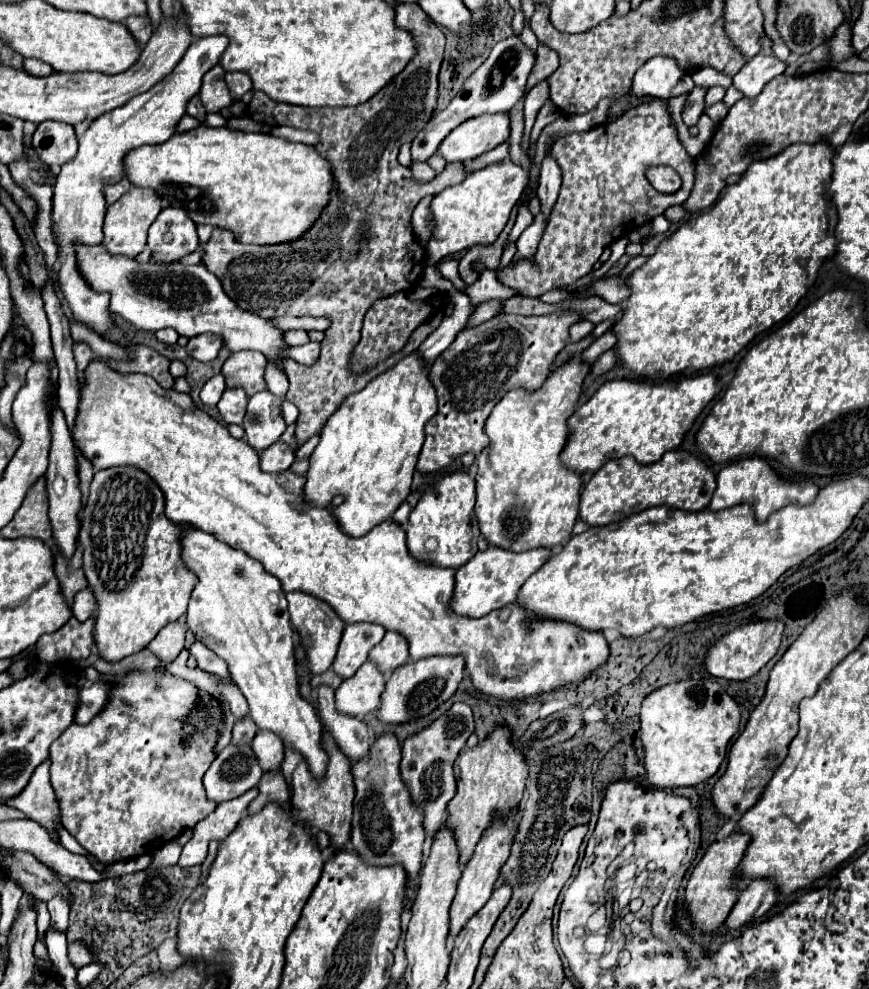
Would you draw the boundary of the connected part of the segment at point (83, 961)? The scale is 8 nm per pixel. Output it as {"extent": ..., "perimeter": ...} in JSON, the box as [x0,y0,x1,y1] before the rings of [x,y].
{"extent":[68,940,92,968],"perimeter":[[[74,940],[72,944],[68,944],[68,960],[72,962],[74,968],[88,966],[92,964],[92,948],[88,948],[84,940]]]}

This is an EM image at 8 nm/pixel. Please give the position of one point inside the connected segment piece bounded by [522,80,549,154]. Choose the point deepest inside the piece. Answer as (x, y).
(536, 97)

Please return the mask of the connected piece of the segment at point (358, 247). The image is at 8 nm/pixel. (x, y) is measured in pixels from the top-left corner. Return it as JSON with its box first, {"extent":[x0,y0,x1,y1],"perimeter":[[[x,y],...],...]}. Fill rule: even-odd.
{"extent":[204,4,470,446],"perimeter":[[[398,4],[396,6],[396,18],[394,24],[406,32],[412,34],[416,40],[416,56],[408,62],[408,66],[376,96],[372,96],[368,102],[360,106],[346,106],[346,108],[304,108],[304,106],[288,106],[270,100],[264,92],[254,90],[252,102],[248,104],[248,114],[252,120],[270,124],[270,126],[292,126],[302,130],[312,130],[320,136],[318,144],[314,146],[320,156],[324,156],[332,166],[334,176],[334,188],[330,192],[330,202],[320,212],[318,220],[304,232],[304,236],[288,242],[288,244],[268,244],[268,246],[256,246],[256,244],[240,244],[232,232],[224,228],[214,228],[212,238],[206,244],[204,254],[204,266],[216,274],[226,290],[226,294],[238,304],[238,308],[252,312],[262,318],[276,318],[276,316],[324,316],[330,320],[328,330],[324,332],[324,340],[320,342],[320,358],[312,366],[298,364],[292,358],[284,358],[284,370],[290,380],[290,390],[286,394],[286,400],[298,406],[300,416],[296,420],[296,446],[302,446],[308,442],[314,434],[318,434],[328,418],[340,408],[340,404],[354,392],[360,392],[366,388],[368,382],[374,380],[376,374],[382,374],[384,370],[392,368],[404,356],[416,351],[422,342],[441,323],[444,312],[440,311],[431,316],[429,321],[421,324],[409,338],[402,350],[390,356],[386,362],[378,364],[376,368],[364,372],[364,374],[350,374],[348,362],[350,352],[354,344],[360,340],[360,328],[362,318],[366,310],[372,306],[374,300],[390,296],[398,290],[410,290],[418,284],[418,242],[414,240],[412,232],[408,230],[410,218],[414,212],[414,206],[428,194],[438,194],[446,186],[460,184],[464,176],[470,172],[462,162],[452,162],[444,168],[442,174],[438,174],[434,180],[420,184],[412,178],[410,168],[404,168],[398,164],[398,150],[404,142],[412,142],[416,138],[416,132],[428,124],[432,118],[432,112],[436,108],[438,98],[438,70],[444,56],[444,34],[440,28],[428,18],[428,14],[418,4]]]}

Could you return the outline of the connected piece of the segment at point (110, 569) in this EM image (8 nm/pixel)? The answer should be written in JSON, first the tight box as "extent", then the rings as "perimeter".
{"extent":[78,466,198,662],"perimeter":[[[130,466],[96,472],[82,516],[78,540],[84,548],[84,574],[98,602],[94,642],[100,658],[118,662],[144,650],[166,624],[176,622],[186,612],[190,592],[198,578],[180,560],[180,528],[166,520],[162,492],[146,472]]]}

